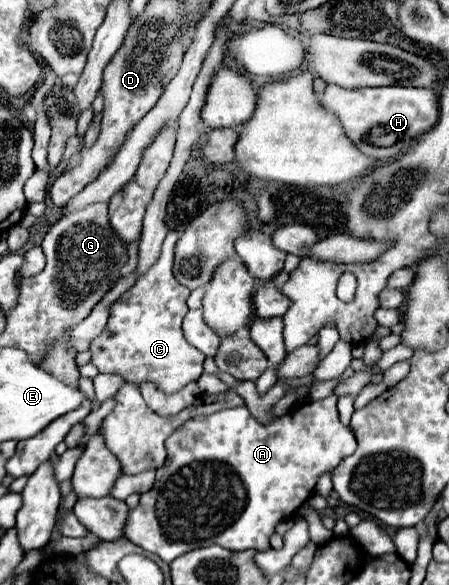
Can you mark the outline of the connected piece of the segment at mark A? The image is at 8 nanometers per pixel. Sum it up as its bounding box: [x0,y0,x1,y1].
[125,396,357,562]

